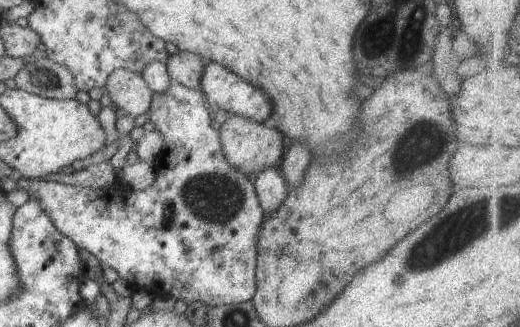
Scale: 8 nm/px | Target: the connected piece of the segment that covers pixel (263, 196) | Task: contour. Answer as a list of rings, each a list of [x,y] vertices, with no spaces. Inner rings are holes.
[[[276,166],[266,168],[256,176],[254,189],[264,213],[269,214],[278,207],[287,195],[287,187]]]

